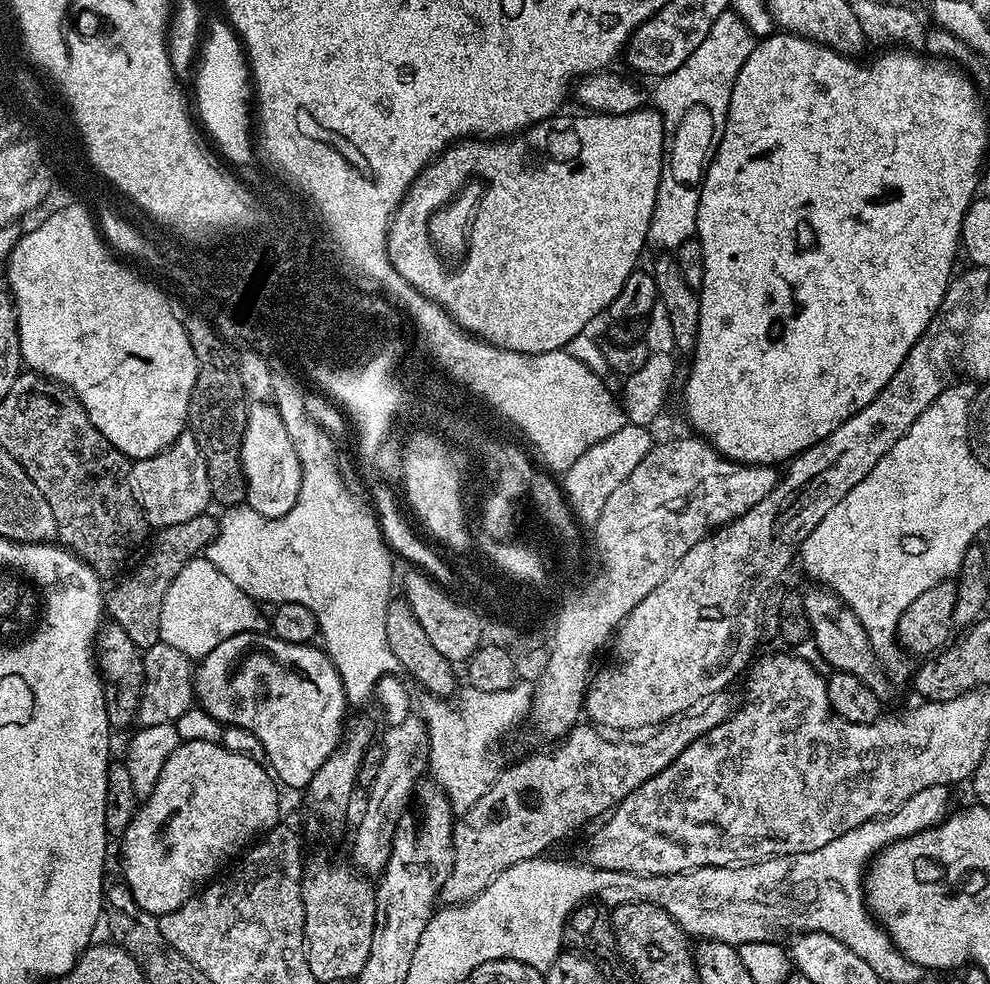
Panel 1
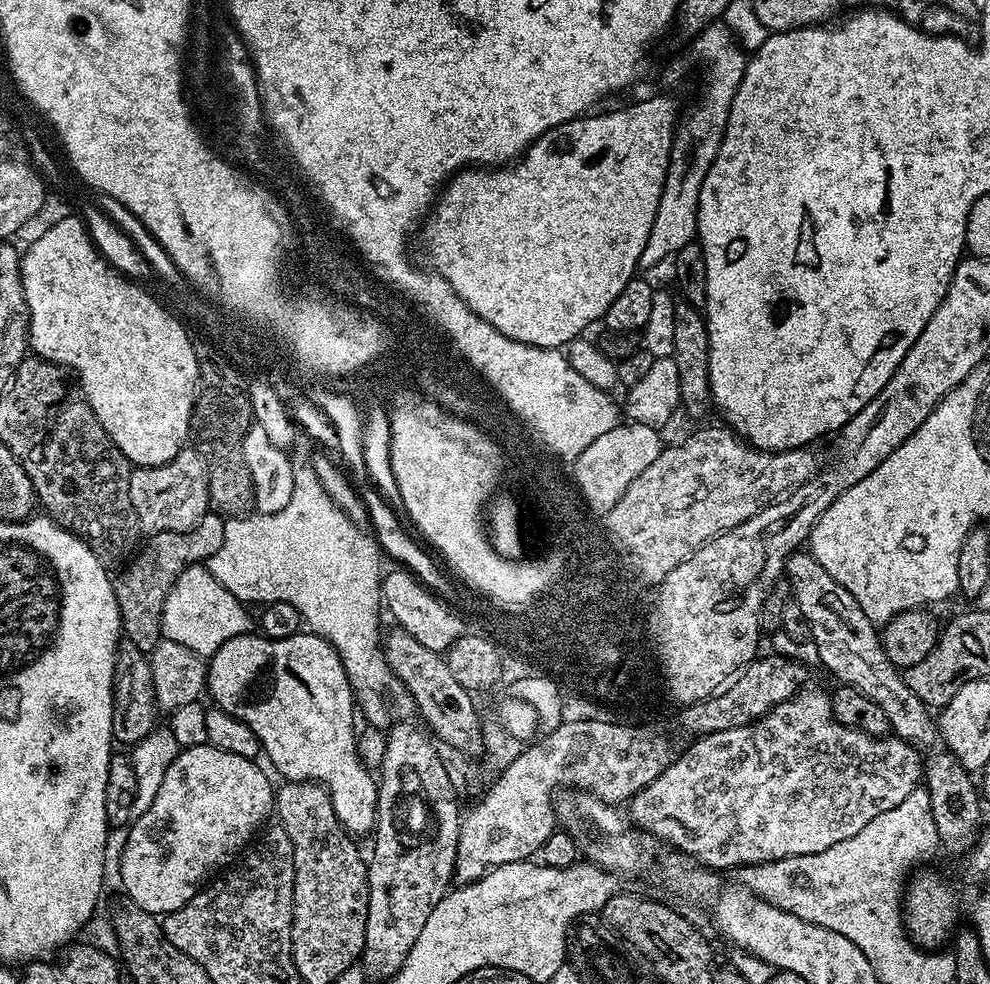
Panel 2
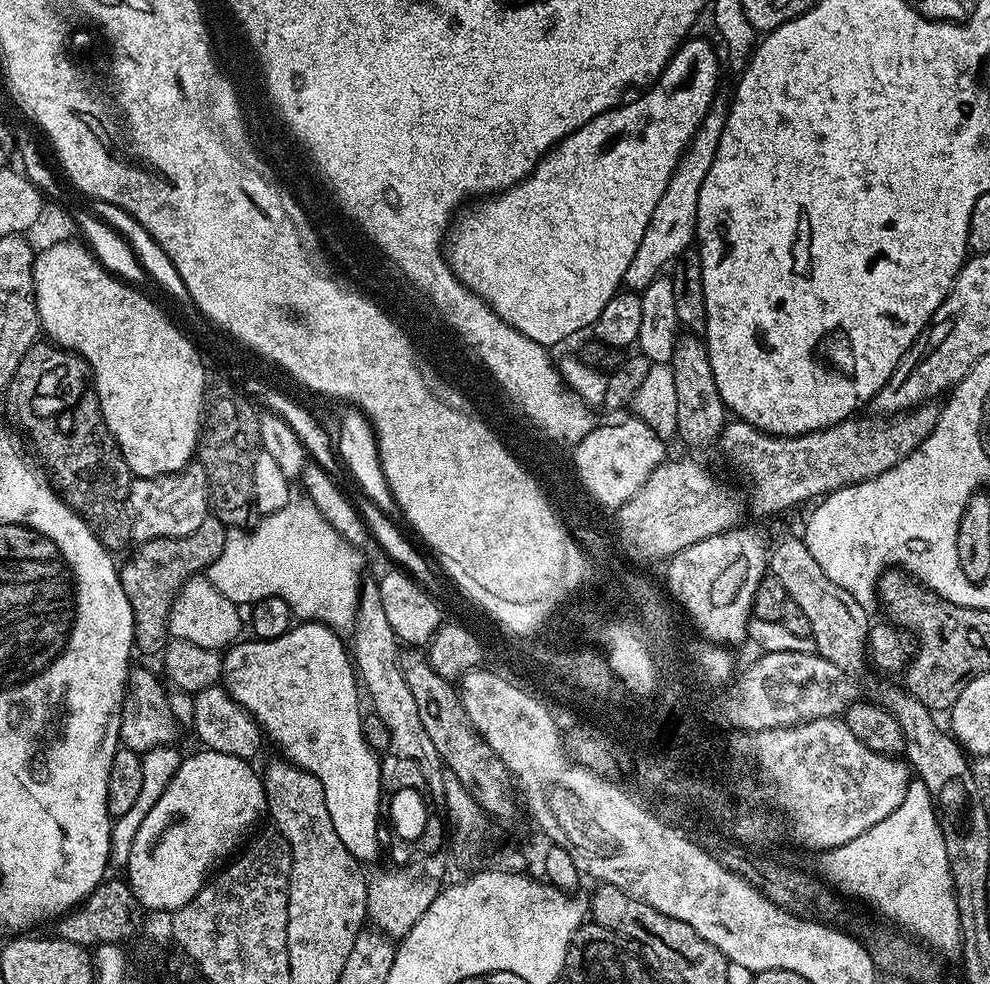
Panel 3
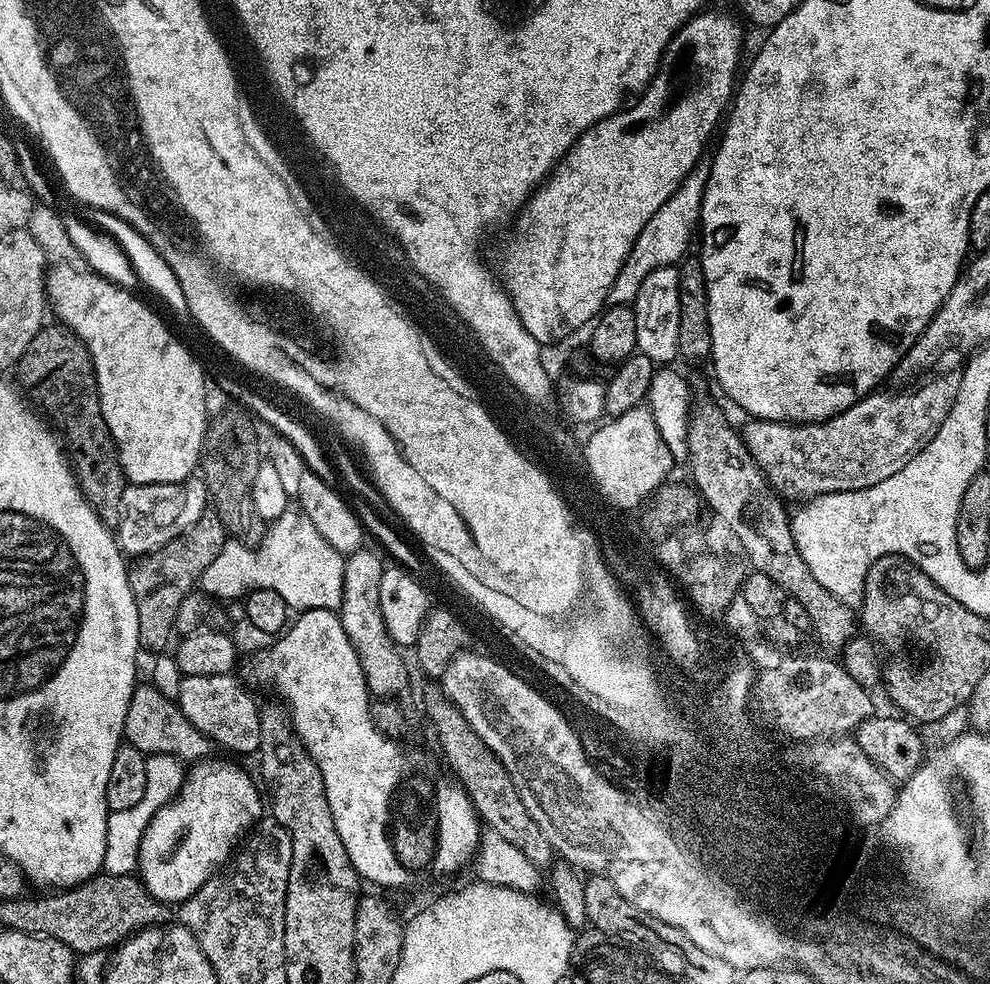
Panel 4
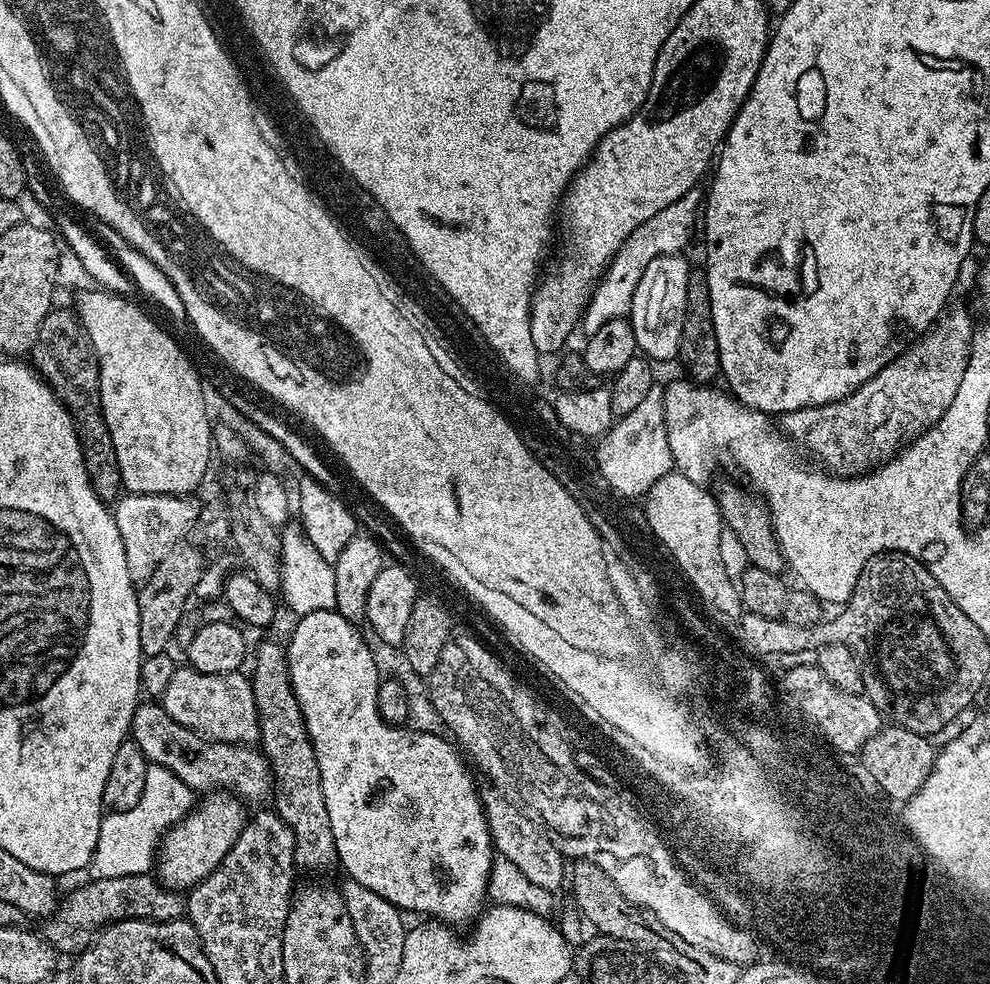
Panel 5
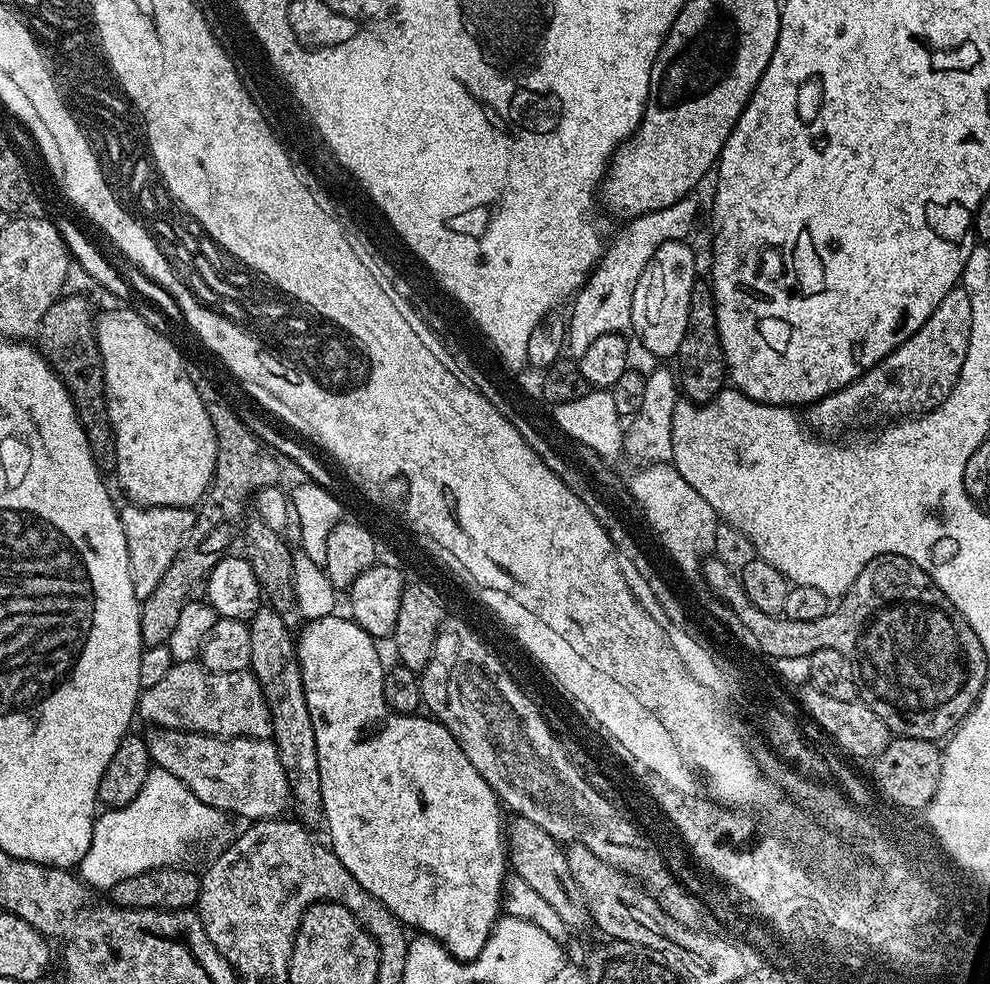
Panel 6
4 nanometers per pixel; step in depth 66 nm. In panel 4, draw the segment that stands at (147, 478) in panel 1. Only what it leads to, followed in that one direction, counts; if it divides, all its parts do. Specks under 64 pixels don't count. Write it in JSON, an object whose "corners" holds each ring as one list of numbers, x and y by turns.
{"corners":[[193,474,182,482,162,482,161,484,125,483,122,490,120,522,114,535,120,551,128,558,148,556,157,552,166,542,184,535,209,511,208,488,199,475]]}

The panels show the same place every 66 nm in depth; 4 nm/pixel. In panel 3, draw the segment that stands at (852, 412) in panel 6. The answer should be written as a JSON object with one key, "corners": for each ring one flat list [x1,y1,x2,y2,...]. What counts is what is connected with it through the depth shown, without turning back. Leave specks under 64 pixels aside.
{"corners":[[929,402,918,405,911,412,898,412,887,418,876,418,880,420,849,418,820,432,807,432,801,436,772,436,769,432,760,432,745,420,732,418,724,425,722,440,723,443,728,443,728,452,732,455,733,462,748,468,749,474,756,476,756,504,762,511,772,514,784,512,803,500,815,501,829,492,849,488,851,484,876,479,906,459,932,433,939,417,940,408]]}

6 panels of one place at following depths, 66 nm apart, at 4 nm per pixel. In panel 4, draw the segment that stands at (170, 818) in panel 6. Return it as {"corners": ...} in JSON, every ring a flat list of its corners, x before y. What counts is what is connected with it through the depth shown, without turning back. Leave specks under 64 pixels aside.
{"corners":[[168,754,146,755,146,790,141,800,130,810,108,813,106,822,106,854,103,871,109,876,130,876,137,871,136,859,146,826,180,792,186,775,185,761,176,760]]}

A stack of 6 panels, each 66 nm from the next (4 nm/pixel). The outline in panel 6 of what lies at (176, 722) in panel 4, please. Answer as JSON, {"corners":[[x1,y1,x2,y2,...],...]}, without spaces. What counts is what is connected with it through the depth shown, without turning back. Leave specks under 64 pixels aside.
{"corners":[[159,727,149,732,146,739,153,765,170,770,206,806,225,814,233,812,244,822,274,820,283,817,287,808,289,811,292,791,288,775,271,739,226,738]]}

